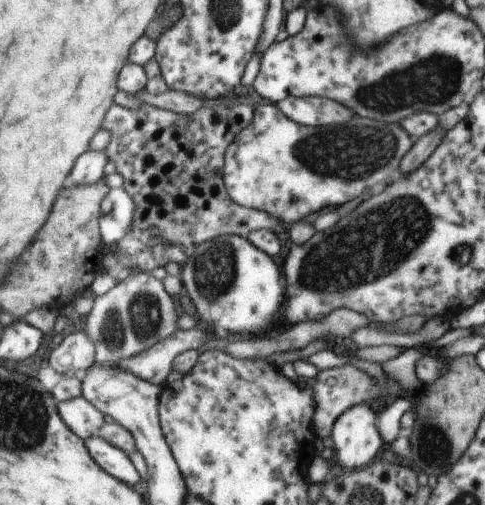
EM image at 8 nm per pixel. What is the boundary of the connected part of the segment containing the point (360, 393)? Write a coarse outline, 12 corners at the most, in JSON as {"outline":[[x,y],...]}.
{"outline":[[354,365],[314,377],[313,431],[330,437],[346,409],[376,399],[376,383]]}

